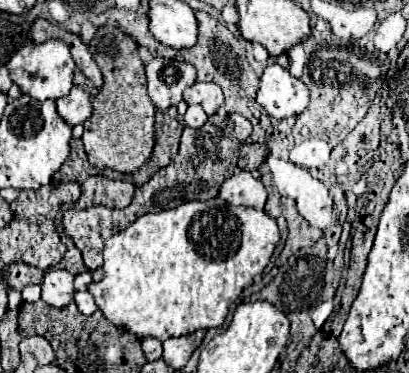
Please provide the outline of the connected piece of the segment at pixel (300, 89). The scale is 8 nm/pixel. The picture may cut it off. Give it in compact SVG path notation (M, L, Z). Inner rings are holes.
M278 64L266 66L260 78L260 90L256 102L272 118L298 116L308 106L308 88L302 80L290 76L290 72Z

